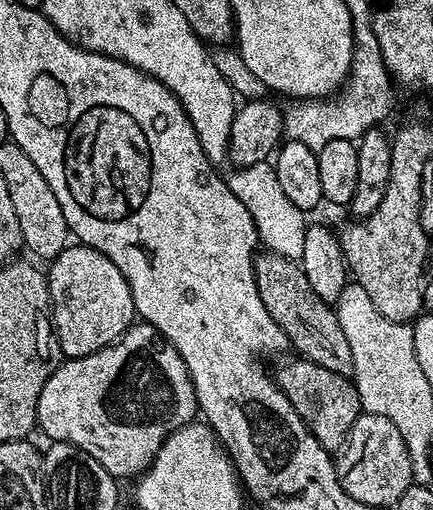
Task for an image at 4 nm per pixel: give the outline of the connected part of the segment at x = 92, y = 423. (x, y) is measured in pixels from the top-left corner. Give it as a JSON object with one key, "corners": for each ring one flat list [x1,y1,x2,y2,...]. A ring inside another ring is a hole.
{"corners":[[137,321,113,346,82,359,58,362,47,385,43,385,43,393,39,393,37,427,46,435,46,440,70,443,95,457,114,477,137,477,153,462,165,438,194,422,197,414,195,389,187,365,183,365,183,357,179,357,177,350,151,324]]}

